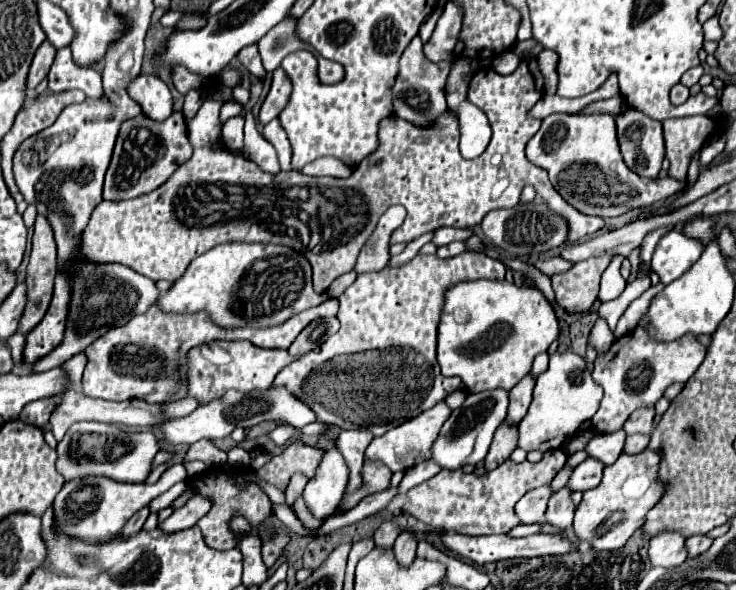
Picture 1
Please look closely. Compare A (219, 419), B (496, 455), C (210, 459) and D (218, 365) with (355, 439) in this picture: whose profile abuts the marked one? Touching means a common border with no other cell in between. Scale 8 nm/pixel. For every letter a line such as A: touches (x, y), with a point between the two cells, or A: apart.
A: apart
B: apart
C: apart
D: apart

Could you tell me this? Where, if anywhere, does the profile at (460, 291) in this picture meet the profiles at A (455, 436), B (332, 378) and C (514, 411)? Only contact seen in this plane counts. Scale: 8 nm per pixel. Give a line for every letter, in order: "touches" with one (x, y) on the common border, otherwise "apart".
A: touches (489, 389)
B: touches (439, 323)
C: touches (518, 382)

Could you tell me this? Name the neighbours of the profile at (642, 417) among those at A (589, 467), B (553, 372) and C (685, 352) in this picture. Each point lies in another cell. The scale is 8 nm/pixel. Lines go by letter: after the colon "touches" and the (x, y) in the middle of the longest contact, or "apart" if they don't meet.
A: apart
B: apart
C: touches (634, 412)

